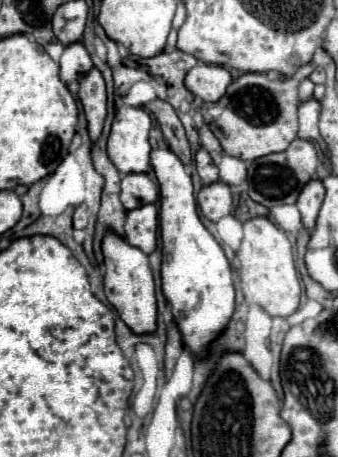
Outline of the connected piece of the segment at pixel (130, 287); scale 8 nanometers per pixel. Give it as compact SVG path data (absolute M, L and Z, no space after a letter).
M108 232L104 236L102 250L104 250L104 264L106 264L104 292L108 302L116 308L124 324L134 334L156 332L156 294L154 294L154 278L148 264L148 256L142 250L130 246L126 240L116 236L114 232Z

